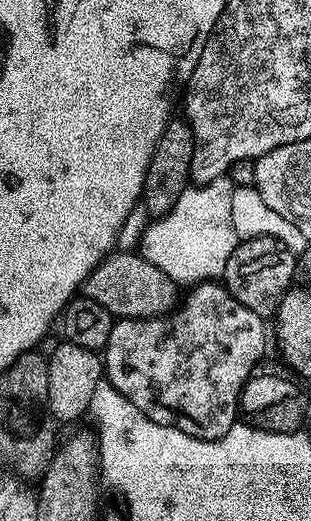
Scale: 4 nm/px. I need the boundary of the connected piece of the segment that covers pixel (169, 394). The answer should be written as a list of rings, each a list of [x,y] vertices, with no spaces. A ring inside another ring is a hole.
[[[202,282],[189,290],[192,291],[188,299],[185,297],[182,302],[184,310],[176,308],[163,317],[113,321],[110,340],[102,351],[102,361],[111,389],[134,404],[138,412],[158,424],[186,432],[191,438],[214,442],[237,425],[244,385],[253,376],[255,366],[264,354],[266,322],[250,312],[250,308],[239,302],[223,284]]]

